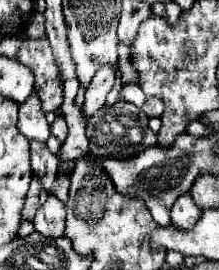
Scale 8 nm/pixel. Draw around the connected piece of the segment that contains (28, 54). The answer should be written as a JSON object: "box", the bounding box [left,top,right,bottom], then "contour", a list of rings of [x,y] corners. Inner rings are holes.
{"box":[16,36,64,112],"contour":[[[46,36],[40,38],[24,38],[24,44],[20,46],[16,60],[24,66],[28,66],[34,72],[34,92],[38,92],[42,100],[44,112],[54,112],[62,106],[64,90],[60,88],[60,68],[54,60],[50,42]]]}

